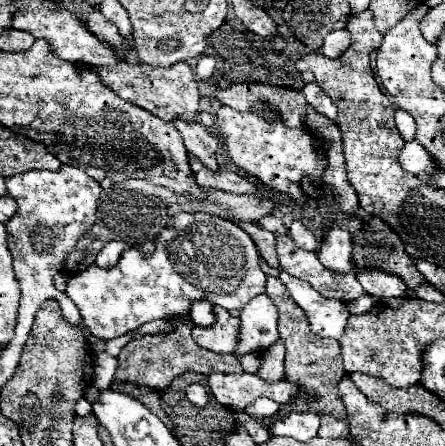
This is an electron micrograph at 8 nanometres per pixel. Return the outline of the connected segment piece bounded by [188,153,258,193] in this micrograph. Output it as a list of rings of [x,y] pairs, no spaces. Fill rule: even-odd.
[[[188,153],[188,155],[190,155],[190,159],[188,159],[190,167],[192,167],[200,187],[228,191],[228,193],[258,193],[256,187],[246,177],[240,177],[238,173],[228,171],[224,167],[220,167],[218,171],[210,171],[198,157],[194,157],[192,153]]]

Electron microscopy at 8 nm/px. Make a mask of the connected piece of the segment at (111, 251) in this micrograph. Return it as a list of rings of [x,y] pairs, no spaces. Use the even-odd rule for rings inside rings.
[[[108,241],[108,243],[102,247],[102,251],[98,253],[96,265],[104,267],[104,269],[114,267],[114,265],[118,263],[118,259],[122,257],[124,249],[130,249],[130,247],[132,247],[132,245],[128,245],[128,243],[124,243],[124,241]]]

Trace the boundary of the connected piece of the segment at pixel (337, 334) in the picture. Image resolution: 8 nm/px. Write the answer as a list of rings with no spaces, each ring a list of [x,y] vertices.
[[[280,271],[278,279],[286,285],[292,299],[304,309],[304,313],[308,315],[310,327],[316,335],[332,337],[332,339],[340,339],[344,335],[344,327],[350,316],[344,303],[320,297],[320,293],[316,293],[316,289],[312,289],[312,285],[308,285],[306,281],[300,281],[284,271]]]

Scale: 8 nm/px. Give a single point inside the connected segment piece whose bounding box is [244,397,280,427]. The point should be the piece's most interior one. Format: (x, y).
(263, 408)

